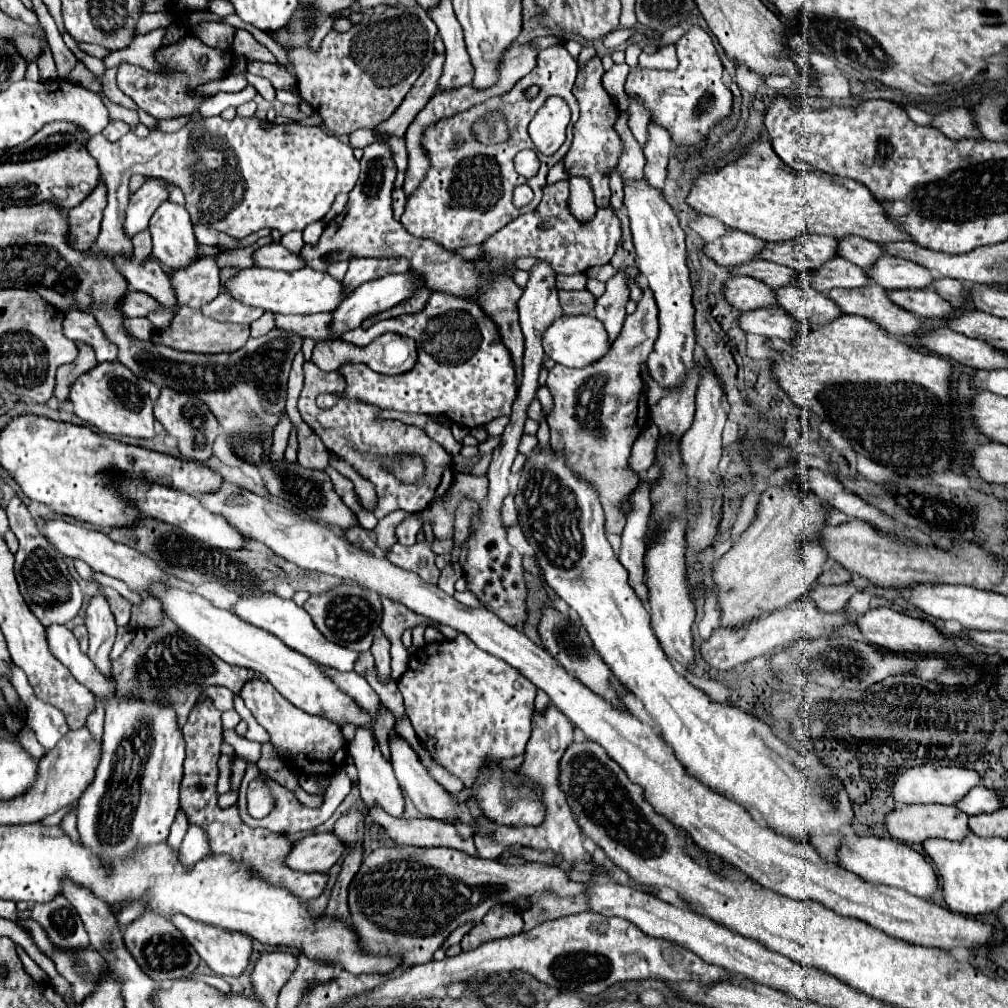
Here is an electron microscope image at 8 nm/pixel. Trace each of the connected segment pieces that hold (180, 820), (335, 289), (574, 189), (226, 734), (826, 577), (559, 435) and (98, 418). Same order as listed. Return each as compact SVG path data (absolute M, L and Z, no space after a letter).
M183 809L177 811L177 817L175 817L175 823L171 825L171 833L169 833L169 845L171 847L179 847L181 845L181 839L185 837L187 833L187 827L189 827L189 821L187 821L187 815Z
M261 267L241 269L221 291L229 293L233 299L237 299L243 305L261 307L271 313L299 313L299 315L333 313L339 307L339 303L343 303L343 299L347 297L341 281L333 279L329 273L315 271L309 267L293 273L261 269Z
M569 179L569 211L571 215L581 221L589 223L595 217L595 203L593 203L593 193L587 183L587 179Z
M223 729L223 739L235 749L235 755L247 759L249 763L257 763L259 759L259 743L247 741L235 733L235 729Z
M831 563L825 567L825 571L819 575L817 583L819 585L841 585L841 583L849 583L853 579L853 575L849 571L845 571L843 567L839 567L837 563Z
M647 289L637 303L637 311L627 315L623 331L611 345L605 359L581 369L555 365L547 377L547 387L553 395L553 409L547 415L547 423L551 427L551 447L565 451L565 461L573 473L597 487L607 515L605 531L615 535L621 535L625 523L619 509L621 499L635 489L635 483L639 483L639 473L629 469L631 447L649 421L649 407L639 365L653 349L657 327L657 305L653 293Z
M119 361L101 363L95 369L87 371L71 385L69 401L73 403L73 411L87 425L111 437L135 437L135 439L151 439L155 437L155 417L153 417L153 401L149 399L145 383L127 371Z

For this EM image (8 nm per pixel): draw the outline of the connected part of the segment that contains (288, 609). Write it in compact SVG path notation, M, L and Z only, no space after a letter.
M261 593L261 595L243 595L241 601L233 607L235 615L239 615L243 621L259 627L259 629L265 629L269 633L273 633L275 637L279 637L289 649L293 651L299 651L303 653L305 657L309 657L311 661L319 663L319 665L325 665L325 667L331 667L331 669L337 669L337 671L353 671L355 667L355 661L359 659L359 653L357 651L351 651L351 649L345 649L337 643L331 643L327 641L321 631L315 627L315 623L311 621L311 617L307 615L307 611L303 607L297 607L293 601L287 601L287 599L281 599L279 595L275 593Z

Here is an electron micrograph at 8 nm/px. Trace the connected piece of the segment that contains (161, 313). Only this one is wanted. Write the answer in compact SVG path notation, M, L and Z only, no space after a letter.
M157 309L157 311L153 311L153 313L147 313L147 319L149 319L157 329L163 329L163 327L169 327L169 325L171 325L173 313L169 313L167 309Z

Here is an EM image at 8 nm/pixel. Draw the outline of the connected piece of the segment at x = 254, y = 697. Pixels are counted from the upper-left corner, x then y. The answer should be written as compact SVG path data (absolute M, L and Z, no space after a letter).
M249 679L239 695L243 697L257 723L269 733L275 751L281 753L291 767L307 775L329 775L343 767L347 759L347 743L335 723L297 709L285 697L281 697L281 693L269 681Z

